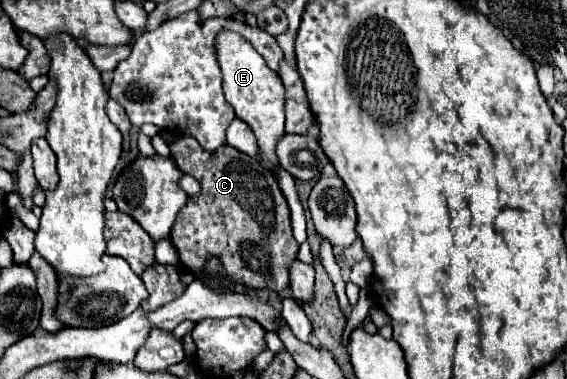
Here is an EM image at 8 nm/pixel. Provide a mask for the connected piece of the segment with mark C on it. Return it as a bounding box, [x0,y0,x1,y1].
[169,136,299,292]

